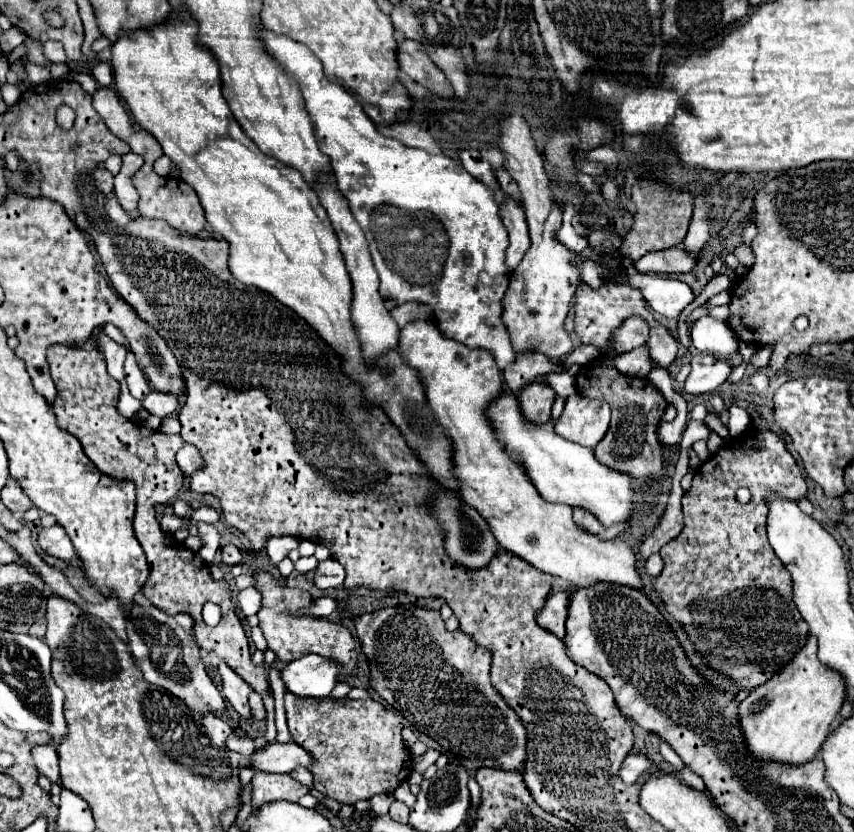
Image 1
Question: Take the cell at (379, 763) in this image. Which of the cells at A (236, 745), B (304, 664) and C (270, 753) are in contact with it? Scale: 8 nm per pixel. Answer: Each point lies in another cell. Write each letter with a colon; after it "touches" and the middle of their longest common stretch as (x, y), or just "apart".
A: apart
B: touches (307, 696)
C: touches (305, 750)

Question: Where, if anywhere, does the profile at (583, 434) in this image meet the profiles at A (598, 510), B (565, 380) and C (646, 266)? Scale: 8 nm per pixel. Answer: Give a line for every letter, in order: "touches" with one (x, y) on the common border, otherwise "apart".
A: touches (569, 440)
B: touches (572, 394)
C: apart

